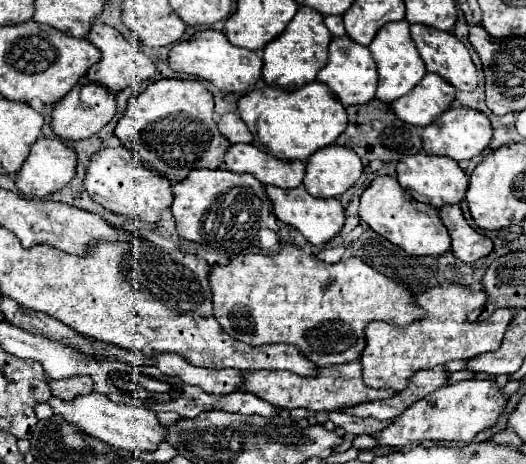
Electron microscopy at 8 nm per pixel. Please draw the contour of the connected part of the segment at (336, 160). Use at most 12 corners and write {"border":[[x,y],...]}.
{"border":[[328,145],[308,159],[304,187],[338,197],[364,165],[352,149]]}

